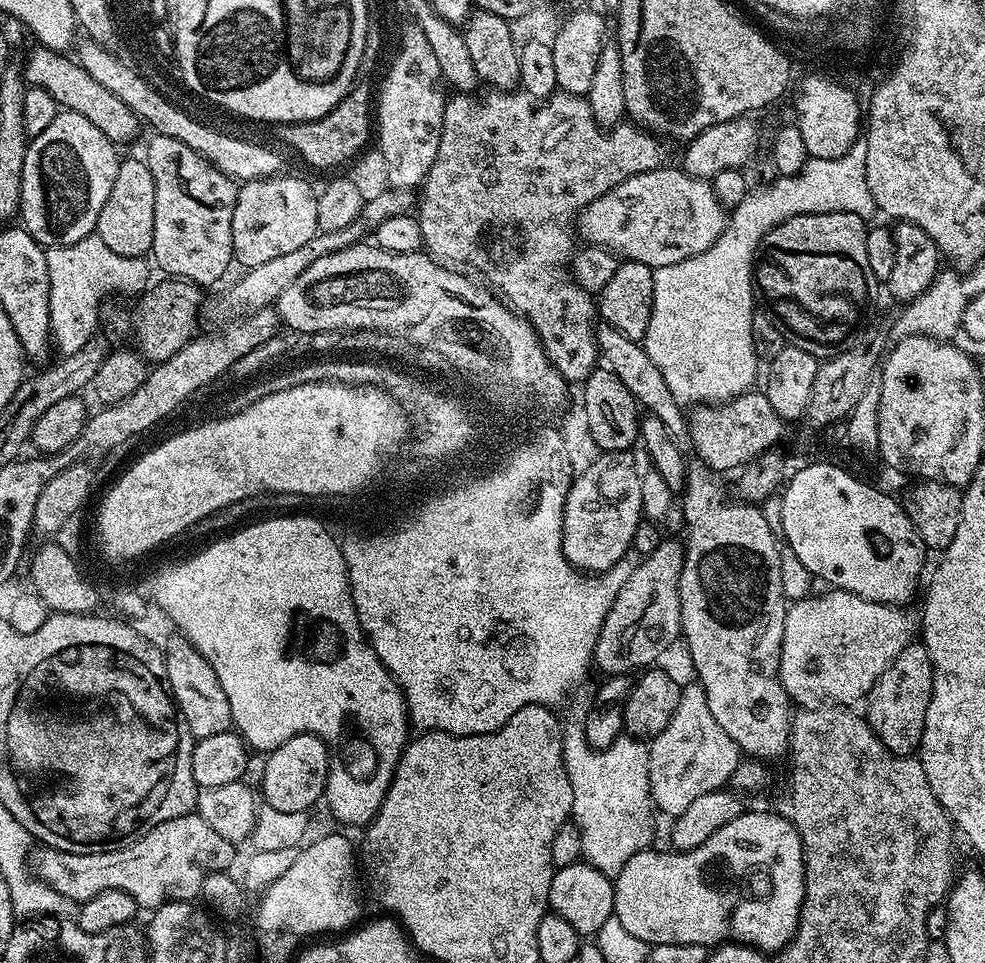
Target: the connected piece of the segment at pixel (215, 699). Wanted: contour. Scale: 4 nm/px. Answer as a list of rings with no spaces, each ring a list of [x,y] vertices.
[[[176,634],[173,637],[168,648],[163,649],[164,665],[170,678],[172,698],[180,708],[182,718],[186,718],[193,741],[229,731],[233,727],[230,702],[226,702],[226,690],[222,690],[214,666],[210,666],[210,662],[206,662],[206,658],[202,658],[202,654],[198,654],[193,644],[183,636]]]

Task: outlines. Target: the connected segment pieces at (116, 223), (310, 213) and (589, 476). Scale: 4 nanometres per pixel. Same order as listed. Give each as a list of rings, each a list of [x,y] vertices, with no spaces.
[[[121,159],[118,166],[118,174],[114,174],[114,186],[110,189],[110,195],[106,197],[106,206],[102,206],[102,214],[98,214],[95,236],[102,238],[114,254],[122,254],[126,258],[147,257],[152,251],[154,242],[154,174],[150,174],[150,166],[147,159],[140,160]]]
[[[277,174],[258,178],[257,180],[246,180],[239,185],[236,193],[236,205],[234,206],[234,222],[232,223],[232,254],[237,265],[247,270],[254,266],[263,266],[273,258],[282,254],[290,254],[298,250],[298,246],[306,246],[310,238],[314,238],[320,231],[318,226],[318,195],[317,189],[311,188],[300,176],[284,176]]]
[[[600,452],[597,460],[577,475],[564,503],[562,550],[573,568],[585,574],[603,574],[629,555],[634,530],[644,515],[642,482],[632,452]]]

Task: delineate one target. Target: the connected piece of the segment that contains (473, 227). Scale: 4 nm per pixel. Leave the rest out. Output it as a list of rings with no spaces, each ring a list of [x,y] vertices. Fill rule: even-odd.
[[[488,90],[485,96],[481,94],[452,94],[447,97],[444,106],[444,121],[442,122],[442,134],[438,142],[438,154],[434,158],[434,166],[430,166],[428,176],[422,185],[424,197],[418,200],[418,219],[422,226],[422,238],[424,248],[433,260],[449,266],[463,266],[473,273],[479,274],[503,299],[509,308],[520,313],[534,326],[550,362],[562,374],[562,378],[569,382],[583,382],[595,368],[601,359],[600,347],[596,344],[596,330],[598,327],[598,304],[593,293],[582,290],[576,285],[565,270],[569,267],[574,255],[572,248],[572,236],[574,240],[574,228],[568,223],[579,217],[580,211],[590,202],[594,202],[602,194],[606,194],[618,182],[630,178],[634,174],[649,172],[661,167],[665,163],[664,148],[659,139],[651,132],[631,123],[621,122],[610,129],[603,129],[597,124],[594,114],[590,110],[587,99],[583,96],[575,96],[569,92],[559,90],[552,93],[548,99],[536,99],[531,94],[521,90]]]

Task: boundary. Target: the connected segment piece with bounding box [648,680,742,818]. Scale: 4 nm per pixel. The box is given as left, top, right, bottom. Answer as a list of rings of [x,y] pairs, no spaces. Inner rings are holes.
[[[698,681],[681,687],[678,707],[665,730],[649,741],[648,747],[648,773],[650,774],[650,788],[653,805],[668,814],[670,818],[680,816],[694,802],[706,793],[723,789],[730,781],[734,770],[740,764],[742,751],[736,742],[728,736],[714,719],[708,707],[708,700],[703,686]]]

